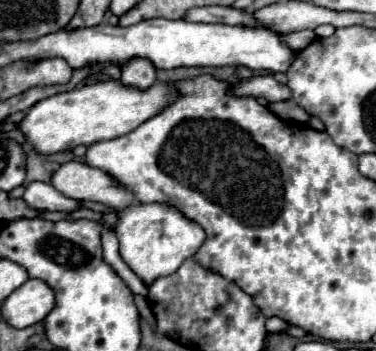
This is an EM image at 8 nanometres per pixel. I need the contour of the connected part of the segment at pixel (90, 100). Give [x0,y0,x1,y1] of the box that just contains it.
[17,82,177,156]

